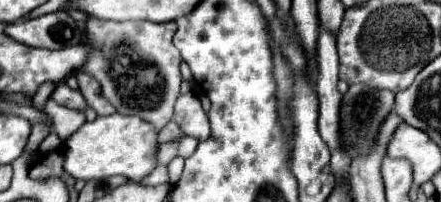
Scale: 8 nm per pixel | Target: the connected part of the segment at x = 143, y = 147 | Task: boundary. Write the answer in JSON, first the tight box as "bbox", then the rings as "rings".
{"bbox":[65,114,157,180],"rings":[[[113,114],[113,116],[99,116],[93,122],[85,122],[71,138],[65,140],[65,170],[75,178],[83,180],[103,180],[107,176],[125,176],[129,180],[143,180],[145,176],[151,174],[151,170],[157,166],[157,130],[153,124],[141,120],[139,116],[125,116],[125,114]]]}

